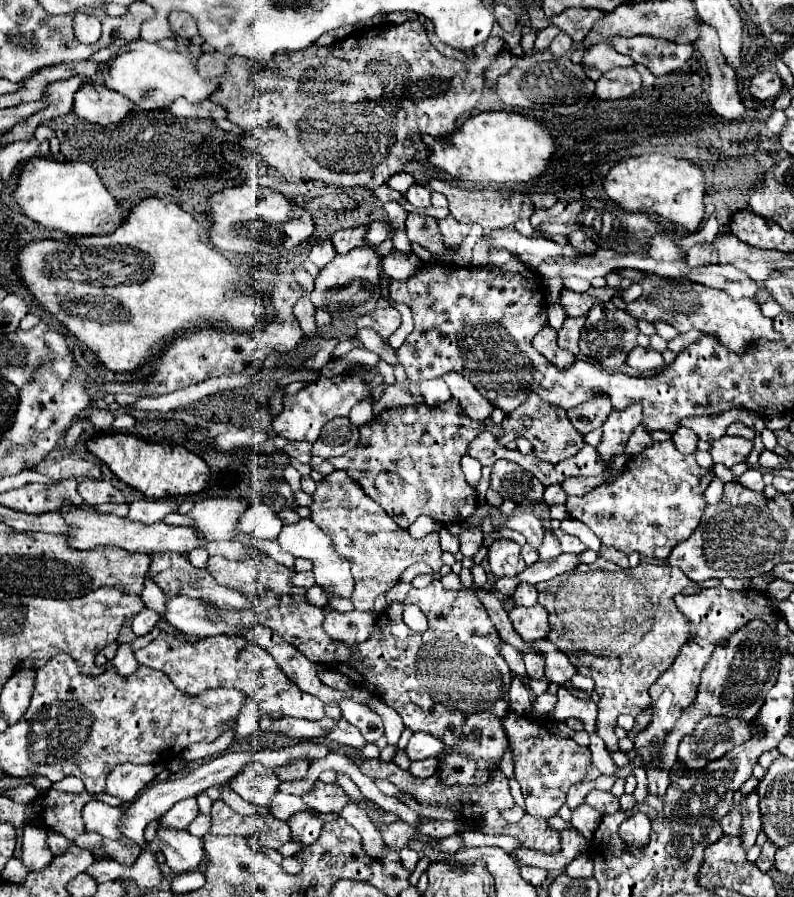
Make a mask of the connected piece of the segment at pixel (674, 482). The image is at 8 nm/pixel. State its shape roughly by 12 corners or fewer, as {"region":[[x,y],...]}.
{"region":[[672,441],[568,513],[602,545],[666,559],[714,473]]}

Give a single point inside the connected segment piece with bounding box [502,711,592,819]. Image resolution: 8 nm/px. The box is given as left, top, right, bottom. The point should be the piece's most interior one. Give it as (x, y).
(546, 766)

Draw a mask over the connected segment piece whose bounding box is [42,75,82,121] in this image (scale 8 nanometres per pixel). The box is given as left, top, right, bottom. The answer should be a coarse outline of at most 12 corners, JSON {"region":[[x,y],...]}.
{"region":[[76,75],[52,83],[44,99],[52,105],[42,111],[46,121],[72,111],[74,93],[82,85]]}

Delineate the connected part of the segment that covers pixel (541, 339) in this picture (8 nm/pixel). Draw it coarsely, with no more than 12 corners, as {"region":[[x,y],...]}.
{"region":[[542,327],[532,339],[534,347],[556,367],[576,361],[556,343],[556,331]]}

